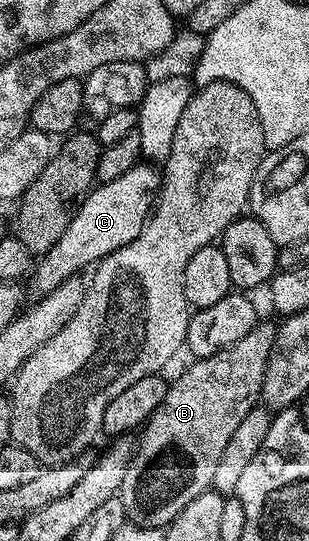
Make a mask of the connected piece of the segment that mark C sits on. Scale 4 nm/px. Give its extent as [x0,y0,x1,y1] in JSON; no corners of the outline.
[28,163,161,295]

